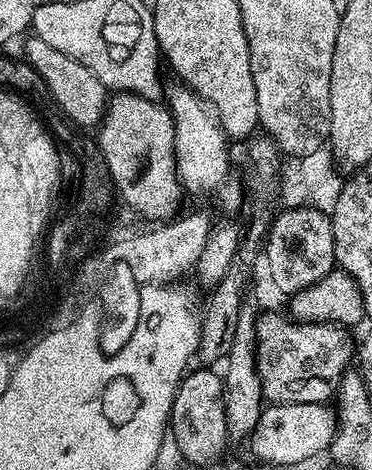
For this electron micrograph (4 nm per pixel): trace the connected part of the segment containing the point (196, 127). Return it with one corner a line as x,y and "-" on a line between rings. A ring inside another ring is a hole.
176,84
169,92
166,105
172,112
172,121
176,124
176,165
183,189
192,194
204,194
212,189
215,191
226,178
224,173
228,170
230,145
224,129
216,121
215,113
183,84

